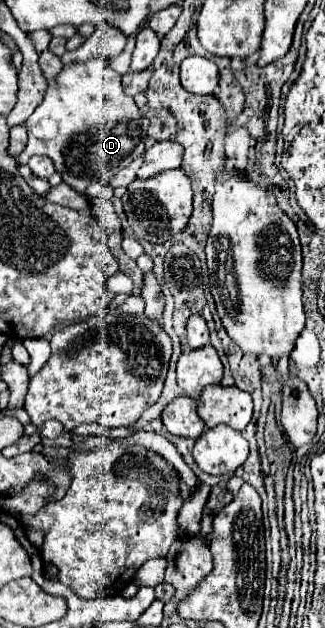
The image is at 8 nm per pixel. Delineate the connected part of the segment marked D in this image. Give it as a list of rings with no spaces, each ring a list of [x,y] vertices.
[[[102,57],[80,63],[80,65],[62,67],[58,77],[48,81],[44,101],[36,107],[36,111],[26,121],[28,143],[26,143],[26,149],[20,155],[16,155],[18,165],[26,165],[32,155],[46,155],[54,161],[56,171],[62,173],[62,179],[78,193],[84,193],[90,183],[110,181],[120,169],[128,167],[134,159],[138,159],[144,153],[148,121],[142,117],[142,113],[138,117],[138,107],[134,99],[122,93],[120,79],[122,75],[116,73],[110,67],[110,63]]]

